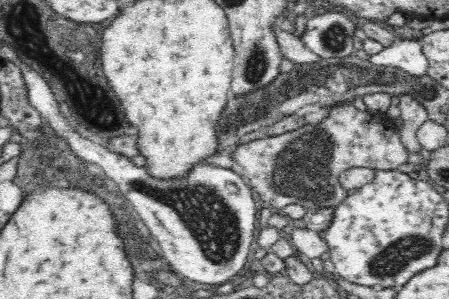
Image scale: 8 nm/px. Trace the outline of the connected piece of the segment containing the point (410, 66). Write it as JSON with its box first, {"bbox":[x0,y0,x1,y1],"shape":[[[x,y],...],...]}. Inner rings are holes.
{"bbox":[369,37,429,78],"shape":[[[419,37],[412,40],[396,38],[391,46],[384,47],[378,54],[372,54],[369,62],[378,66],[400,68],[417,78],[427,74],[429,68]]]}

